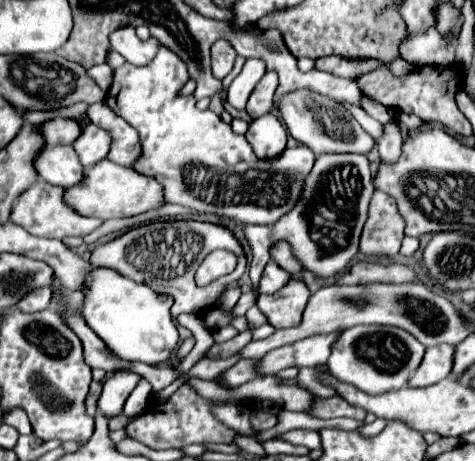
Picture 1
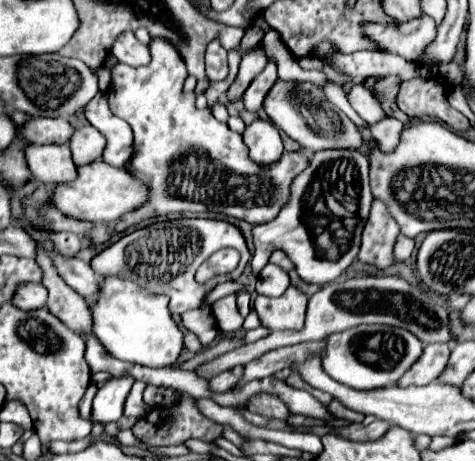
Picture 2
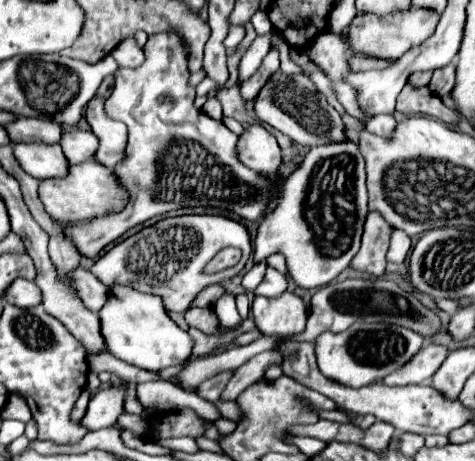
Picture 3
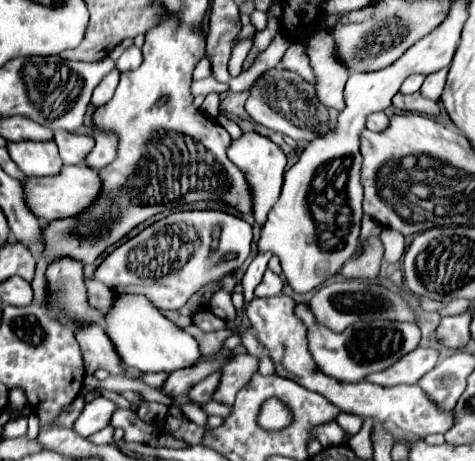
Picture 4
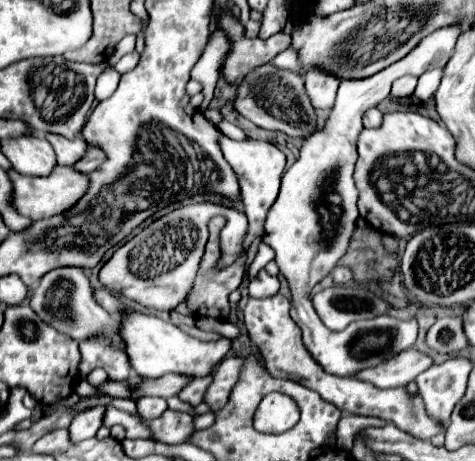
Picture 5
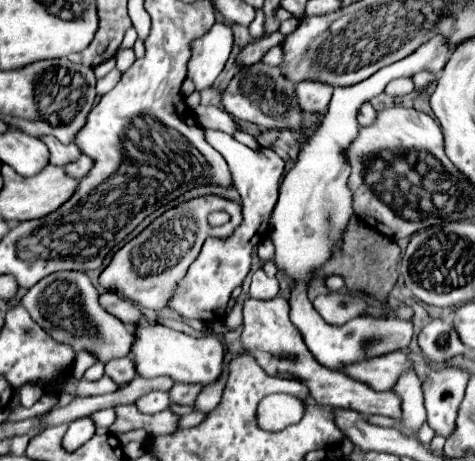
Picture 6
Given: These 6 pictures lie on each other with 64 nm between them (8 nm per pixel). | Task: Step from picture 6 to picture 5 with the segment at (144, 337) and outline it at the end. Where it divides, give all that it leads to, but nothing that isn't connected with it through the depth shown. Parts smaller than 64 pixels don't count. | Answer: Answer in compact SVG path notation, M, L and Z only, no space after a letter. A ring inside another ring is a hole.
M124 308L120 316L120 338L124 340L124 352L136 374L142 378L160 378L170 372L186 376L208 376L216 364L230 352L232 338L220 338L216 342L202 342L182 332L178 326L158 318L150 312L140 312L134 308Z

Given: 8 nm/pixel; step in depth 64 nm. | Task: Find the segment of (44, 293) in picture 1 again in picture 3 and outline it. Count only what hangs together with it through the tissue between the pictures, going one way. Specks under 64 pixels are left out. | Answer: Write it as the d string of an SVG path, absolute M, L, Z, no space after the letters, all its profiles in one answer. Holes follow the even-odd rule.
M24 278L16 280L16 284L12 284L12 288L8 288L8 292L4 294L4 298L10 304L18 306L18 308L32 308L32 306L42 304L42 292L40 292L40 288L34 282L24 280Z

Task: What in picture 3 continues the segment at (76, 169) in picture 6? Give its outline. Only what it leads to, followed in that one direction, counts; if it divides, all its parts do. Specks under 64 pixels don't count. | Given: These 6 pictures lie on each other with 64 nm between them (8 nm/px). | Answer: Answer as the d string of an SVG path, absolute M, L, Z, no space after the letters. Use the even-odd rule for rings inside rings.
M94 96L86 108L86 120L92 132L100 138L100 148L96 152L96 160L108 168L114 168L122 158L128 144L128 128L108 118L104 110L104 98Z

